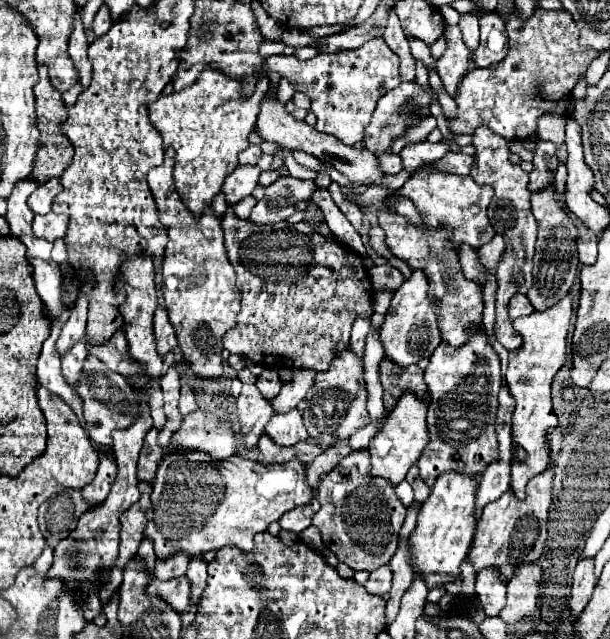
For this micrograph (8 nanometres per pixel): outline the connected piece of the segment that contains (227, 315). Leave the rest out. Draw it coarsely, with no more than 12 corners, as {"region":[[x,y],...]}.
{"region":[[146,180],[168,232],[164,306],[186,362],[222,376],[240,290],[220,218],[174,188]]}

